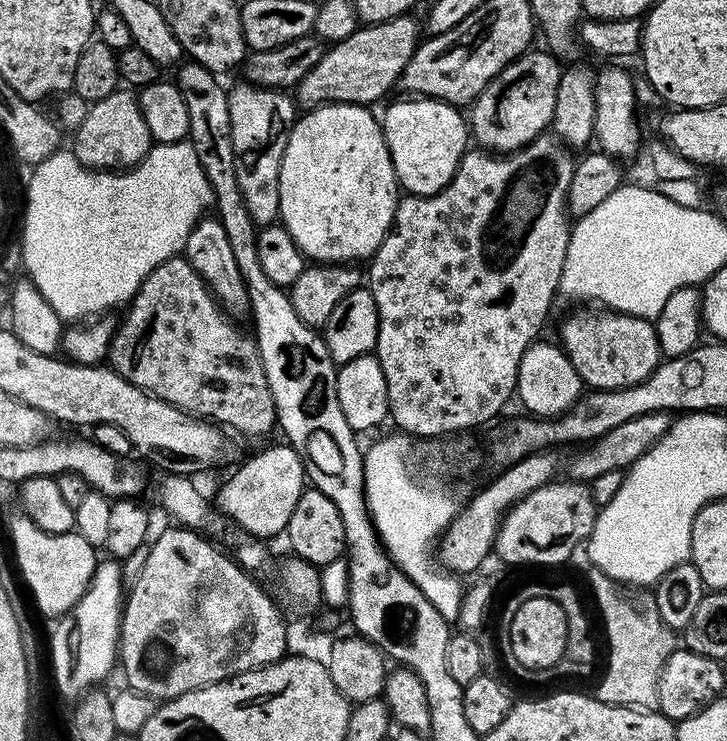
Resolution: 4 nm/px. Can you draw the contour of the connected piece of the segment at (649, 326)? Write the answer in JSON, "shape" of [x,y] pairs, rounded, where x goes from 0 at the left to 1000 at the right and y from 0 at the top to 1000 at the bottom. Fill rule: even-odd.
{"shape":[[[803,418],[784,425],[770,443],[769,460],[810,525],[856,525],[876,520],[911,489],[901,436],[843,418]]]}

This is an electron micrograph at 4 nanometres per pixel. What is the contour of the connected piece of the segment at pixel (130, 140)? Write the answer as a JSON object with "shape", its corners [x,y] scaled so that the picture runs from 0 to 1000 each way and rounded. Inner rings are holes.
{"shape":[[[166,116],[157,127],[140,132],[140,138],[121,142],[121,152],[105,173],[96,204],[117,227],[133,229],[175,229],[183,227],[212,198],[201,159],[195,159],[193,132],[186,123]]]}

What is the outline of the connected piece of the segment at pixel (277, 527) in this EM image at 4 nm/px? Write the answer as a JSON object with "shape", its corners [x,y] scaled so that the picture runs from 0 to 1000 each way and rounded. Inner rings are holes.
{"shape":[[[384,596],[376,605],[363,605],[352,610],[294,668],[294,680],[304,696],[319,702],[327,711],[347,726],[380,723],[392,717],[399,704],[399,694],[404,694],[404,683],[410,683],[410,672],[421,657],[421,628],[413,614],[395,596]]]}

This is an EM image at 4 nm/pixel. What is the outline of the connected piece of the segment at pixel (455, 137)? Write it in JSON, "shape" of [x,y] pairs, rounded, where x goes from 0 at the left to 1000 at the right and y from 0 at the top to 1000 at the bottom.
{"shape":[[[556,132],[545,135],[525,155],[528,190],[536,202],[536,213],[542,219],[545,242],[557,260],[568,265],[596,265],[607,259],[624,240],[633,228],[633,215],[646,200],[646,167],[631,144],[616,140],[612,135],[590,135],[587,132]]]}

